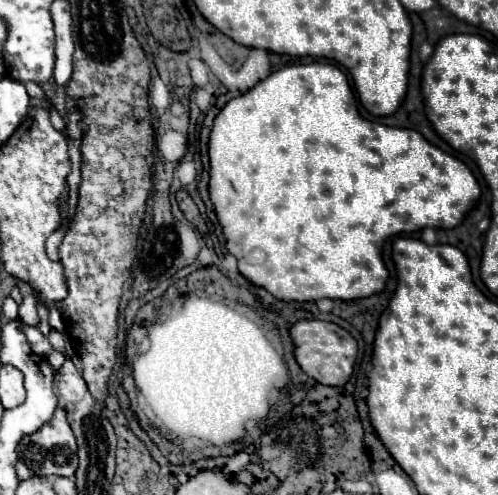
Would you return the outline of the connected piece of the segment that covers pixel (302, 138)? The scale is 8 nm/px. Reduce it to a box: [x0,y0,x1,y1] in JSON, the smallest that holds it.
[209,63,481,301]

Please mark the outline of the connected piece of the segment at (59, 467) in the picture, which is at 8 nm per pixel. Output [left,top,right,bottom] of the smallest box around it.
[19,407,77,477]

